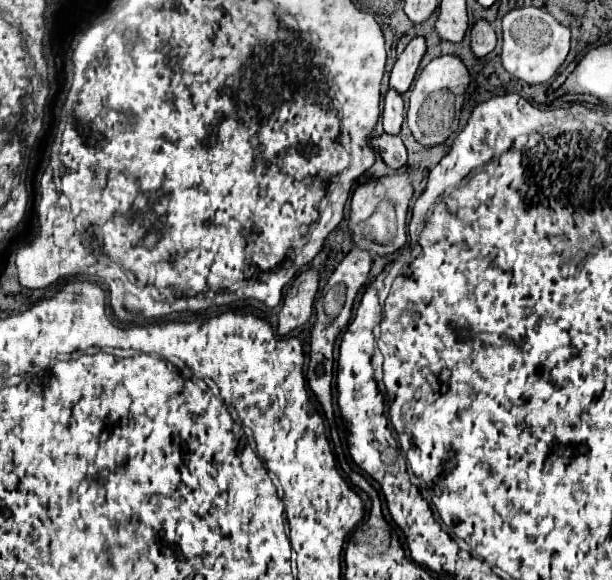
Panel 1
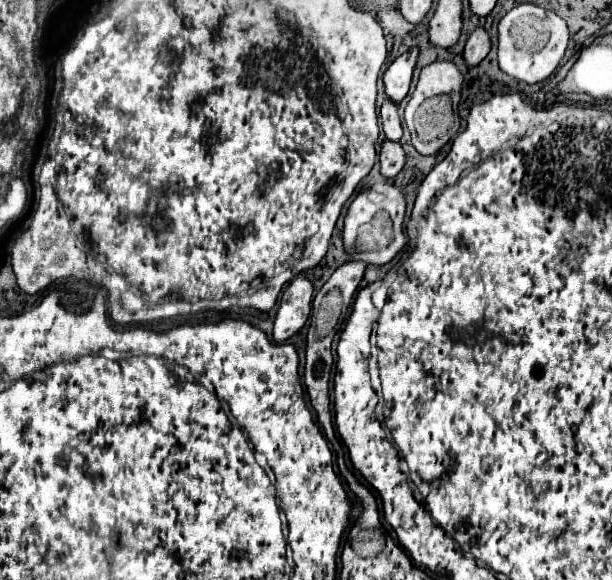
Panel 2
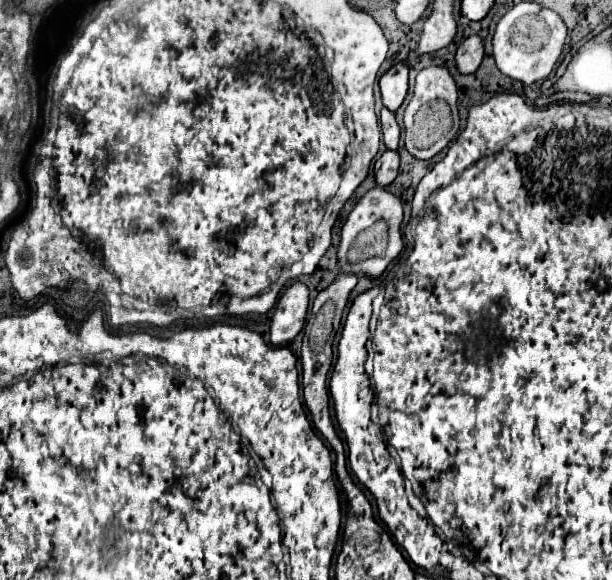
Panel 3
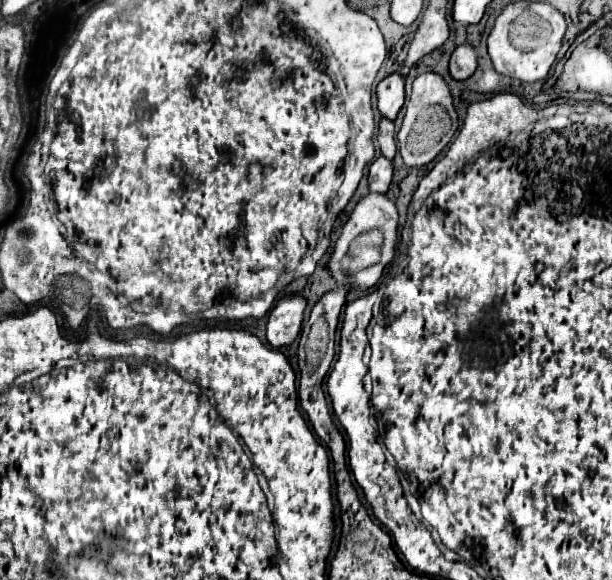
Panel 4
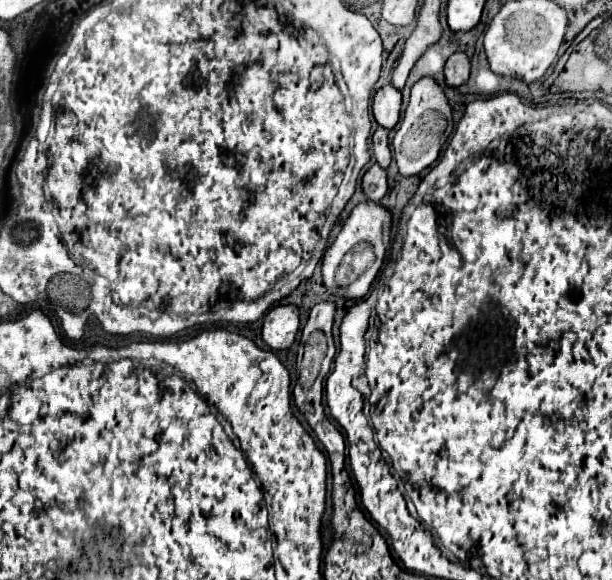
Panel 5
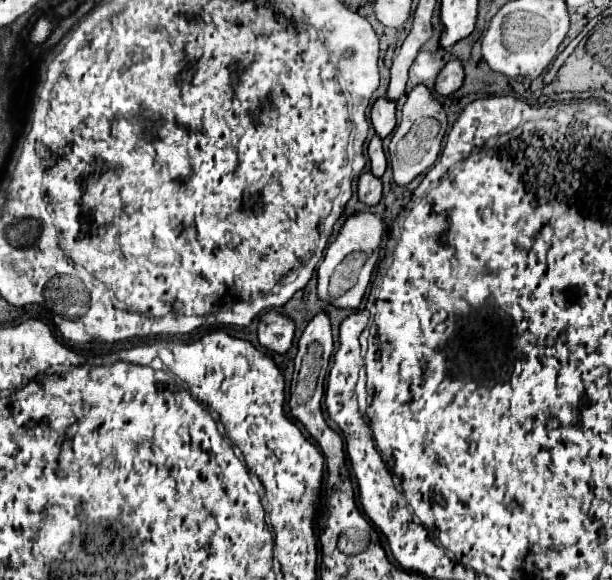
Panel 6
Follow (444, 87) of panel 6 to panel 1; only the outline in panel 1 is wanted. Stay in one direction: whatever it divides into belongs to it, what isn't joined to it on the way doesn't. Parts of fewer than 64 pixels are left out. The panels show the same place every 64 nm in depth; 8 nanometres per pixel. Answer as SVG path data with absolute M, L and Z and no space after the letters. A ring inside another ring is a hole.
M478 20L474 26L472 26L472 32L470 32L470 50L474 54L474 58L484 58L486 54L490 54L496 46L496 32L494 28L486 22L486 20Z

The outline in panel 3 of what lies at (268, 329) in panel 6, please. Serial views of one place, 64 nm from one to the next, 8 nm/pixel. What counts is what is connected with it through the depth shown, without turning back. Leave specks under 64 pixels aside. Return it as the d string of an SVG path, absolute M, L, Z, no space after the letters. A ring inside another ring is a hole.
M294 282L278 300L270 320L270 342L274 346L292 342L304 328L308 310L308 288L302 282Z

